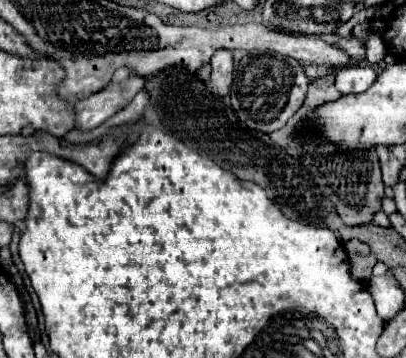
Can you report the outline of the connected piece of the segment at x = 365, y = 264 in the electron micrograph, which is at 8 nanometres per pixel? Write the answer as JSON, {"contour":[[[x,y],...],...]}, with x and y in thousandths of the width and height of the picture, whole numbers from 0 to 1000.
{"contour":[[[909,712],[909,718],[879,718],[865,729],[865,774],[879,779],[879,785],[894,785],[904,791],[914,779],[914,751],[924,740],[924,718]]]}

